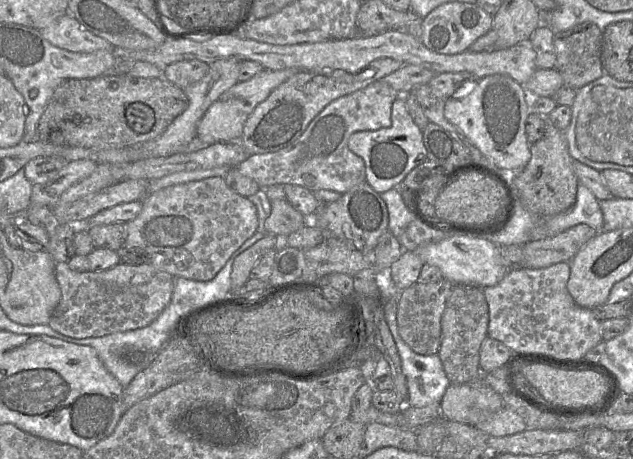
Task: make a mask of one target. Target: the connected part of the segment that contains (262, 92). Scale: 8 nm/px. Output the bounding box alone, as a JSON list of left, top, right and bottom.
[196,69,303,145]

